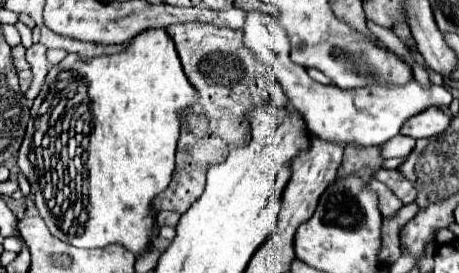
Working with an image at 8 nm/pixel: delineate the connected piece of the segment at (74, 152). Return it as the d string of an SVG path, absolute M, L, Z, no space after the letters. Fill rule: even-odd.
M150 28L130 40L126 52L82 60L68 54L56 64L32 106L30 126L18 152L18 168L28 178L36 196L36 208L48 230L72 246L106 248L120 244L140 256L152 248L154 238L154 206L152 200L170 184L174 170L176 144L184 124L182 112L198 102L198 90L190 84L176 54L172 38L162 28ZM84 88L90 94L90 114L84 114ZM60 116L66 116L68 128L60 126Z

